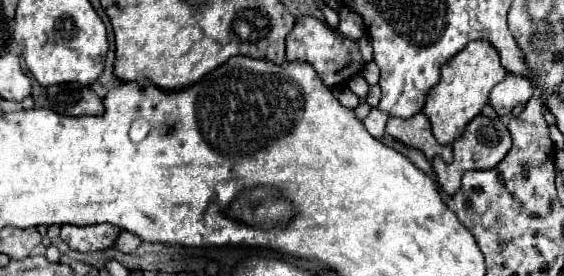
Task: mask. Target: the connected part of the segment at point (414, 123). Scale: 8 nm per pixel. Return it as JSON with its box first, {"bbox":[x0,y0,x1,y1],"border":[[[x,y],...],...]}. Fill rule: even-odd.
{"bbox":[387,112,453,162],"border":[[[419,112],[413,118],[389,118],[387,120],[387,136],[409,144],[413,148],[419,148],[427,154],[427,158],[431,160],[435,154],[439,154],[441,158],[445,158],[445,162],[453,162],[453,152],[451,146],[443,146],[435,140],[433,132],[431,132],[431,124],[429,118]]]}

